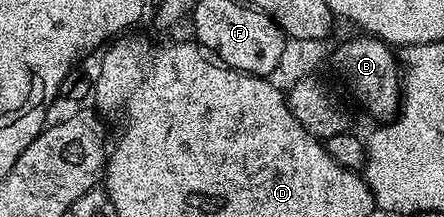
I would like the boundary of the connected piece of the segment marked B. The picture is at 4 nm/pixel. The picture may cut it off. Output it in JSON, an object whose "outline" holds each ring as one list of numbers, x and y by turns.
{"outline":[[359,36,344,42,336,51,330,54,330,65,340,73,342,81,348,85,348,90,368,109,377,123,392,121,400,112,402,97,402,78,398,73,398,58,393,47,378,38]]}

